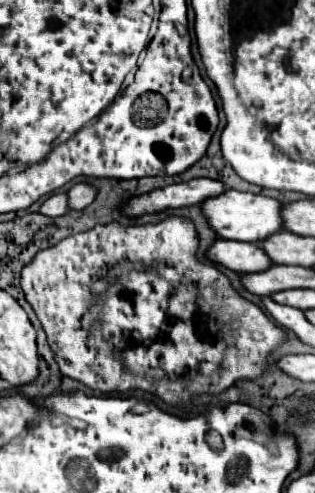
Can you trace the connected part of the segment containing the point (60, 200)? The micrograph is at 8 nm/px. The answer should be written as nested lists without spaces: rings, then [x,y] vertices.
[[[67,193],[51,195],[51,197],[39,207],[39,213],[45,215],[45,217],[59,217],[59,215],[65,215],[65,213],[67,213]]]

